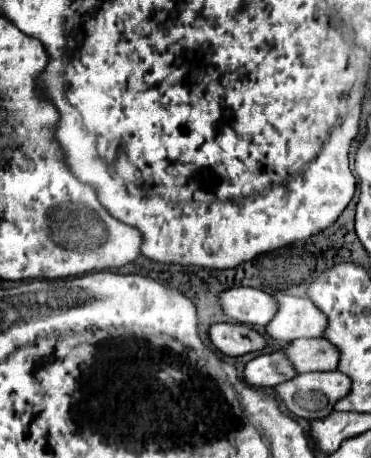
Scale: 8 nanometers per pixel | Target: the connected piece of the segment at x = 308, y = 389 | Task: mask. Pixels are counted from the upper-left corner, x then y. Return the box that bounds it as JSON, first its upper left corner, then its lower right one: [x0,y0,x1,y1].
[274,370,350,420]

